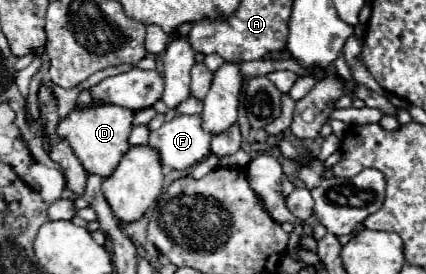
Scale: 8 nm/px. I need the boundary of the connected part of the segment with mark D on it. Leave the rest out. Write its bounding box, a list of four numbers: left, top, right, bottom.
[58,104,134,178]

